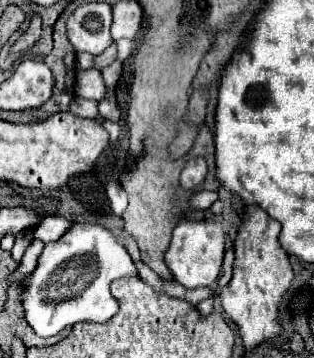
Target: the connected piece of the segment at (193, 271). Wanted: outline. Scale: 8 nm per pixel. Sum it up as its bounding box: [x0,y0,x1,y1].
[164,221,224,289]

